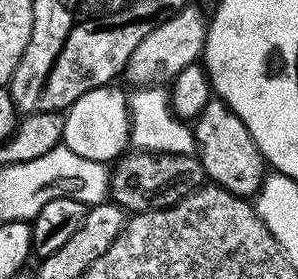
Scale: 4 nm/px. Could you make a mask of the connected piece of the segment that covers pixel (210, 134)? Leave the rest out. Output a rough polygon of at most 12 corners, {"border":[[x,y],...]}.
{"border":[[212,98],[193,121],[207,177],[253,197],[268,165],[248,126]]}

